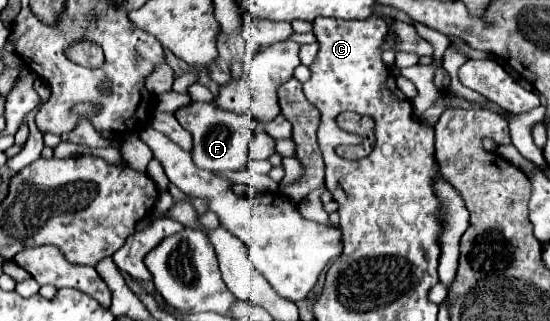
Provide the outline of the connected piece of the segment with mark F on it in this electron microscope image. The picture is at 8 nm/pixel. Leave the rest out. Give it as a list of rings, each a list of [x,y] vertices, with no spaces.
[[[193,102],[175,112],[181,126],[193,136],[193,162],[209,172],[243,170],[249,164],[249,142],[257,128],[253,116],[241,116],[235,112],[221,112],[213,102]]]

